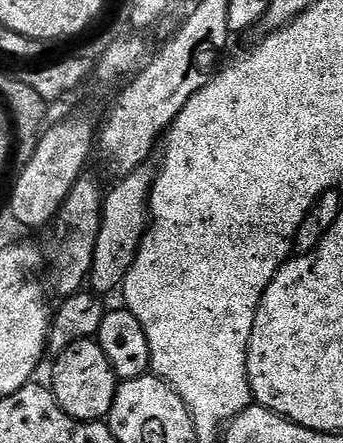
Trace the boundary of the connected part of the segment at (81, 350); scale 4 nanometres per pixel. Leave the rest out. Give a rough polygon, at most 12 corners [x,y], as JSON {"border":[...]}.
{"border":[[93,339],[64,349],[51,388],[76,421],[104,422],[119,382]]}

